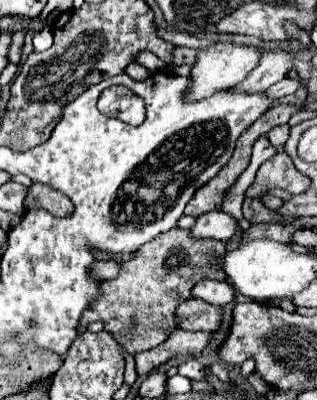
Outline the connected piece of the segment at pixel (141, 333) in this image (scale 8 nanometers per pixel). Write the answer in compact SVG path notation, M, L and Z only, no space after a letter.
M181 228L169 230L167 234L159 234L157 238L143 244L139 250L135 250L131 260L121 262L121 270L113 280L105 280L101 284L99 298L95 302L91 302L91 306L87 306L87 310L83 312L83 318L79 318L79 332L85 332L89 322L103 322L103 330L111 332L115 336L115 340L129 354L145 352L145 350L159 346L163 340L169 338L169 334L175 328L179 328L177 306L191 298L193 286L197 282L201 282L203 278L225 280L223 270L219 270L219 266L215 266L215 258L219 258L219 254L225 254L225 242L221 242L221 240L211 240L211 238L195 240L189 236L189 230L181 230Z

